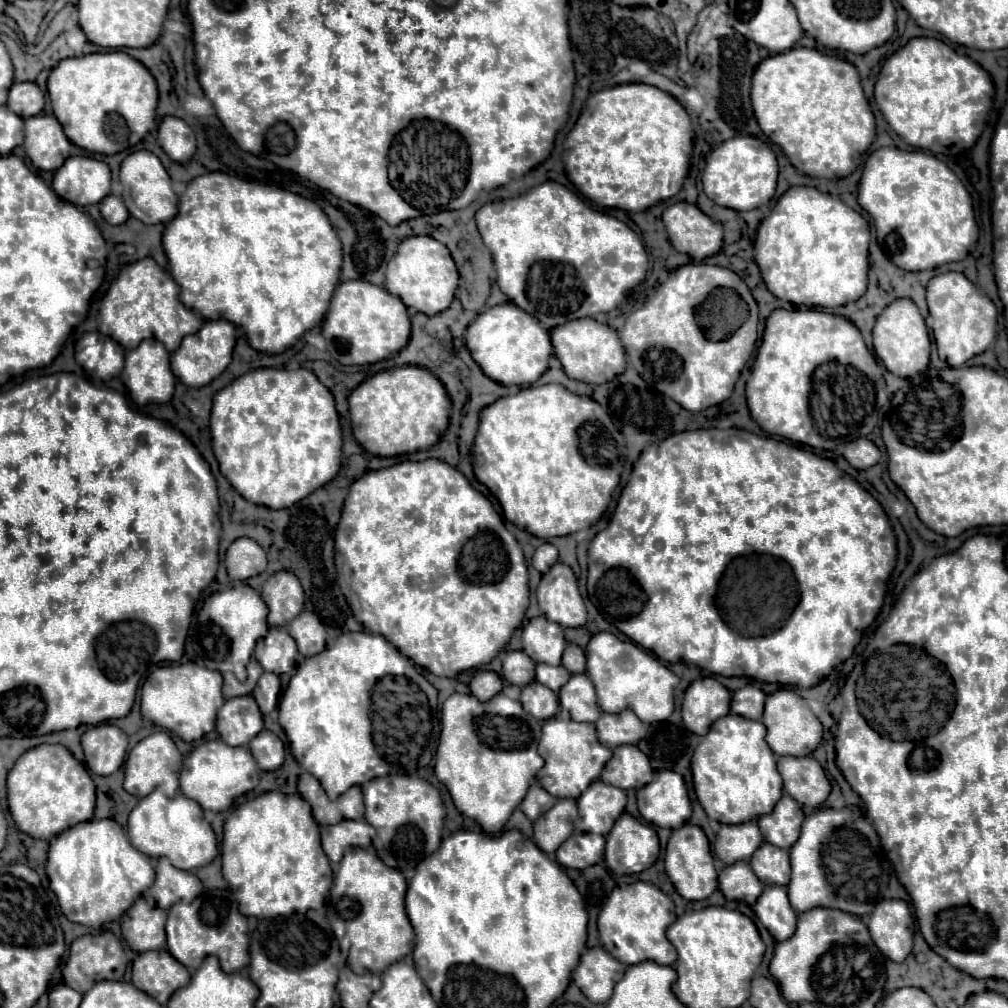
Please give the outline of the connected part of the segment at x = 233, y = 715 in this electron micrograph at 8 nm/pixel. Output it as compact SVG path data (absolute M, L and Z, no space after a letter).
M251 694L229 698L219 708L217 732L229 746L247 746L249 740L255 738L255 734L259 734L261 730L263 714Z

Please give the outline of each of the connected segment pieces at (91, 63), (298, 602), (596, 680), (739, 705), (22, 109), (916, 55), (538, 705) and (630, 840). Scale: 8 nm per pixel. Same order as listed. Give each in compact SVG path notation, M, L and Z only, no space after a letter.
M125 52L65 58L51 70L47 92L67 138L95 154L117 154L143 140L155 126L157 84L151 72Z
M287 572L273 574L261 588L261 596L269 608L269 626L287 626L301 610L305 594L301 582Z
M609 632L595 634L587 644L587 674L597 690L599 706L603 712L621 712L631 708L645 724L663 722L673 712L673 690L679 684L679 678L653 654L631 640L619 640Z
M745 686L741 690L733 692L733 702L731 702L731 712L759 720L763 716L763 702L765 702L765 692L757 686Z
M15 82L9 90L7 106L11 112L19 114L21 118L29 118L43 110L45 96L35 82L21 82L21 84Z
M913 38L905 48L897 50L885 60L875 84L875 104L883 112L887 124L915 148L929 150L933 154L959 154L969 152L983 132L985 118L993 106L995 86L991 74L983 70L969 56L957 54L951 46L937 38Z
M535 682L535 684L529 684L521 690L521 704L523 708L539 718L541 722L545 722L547 718L553 718L559 714L559 698L553 690L549 690L547 686Z
M625 812L607 834L605 864L619 876L637 874L653 866L659 850L657 832Z

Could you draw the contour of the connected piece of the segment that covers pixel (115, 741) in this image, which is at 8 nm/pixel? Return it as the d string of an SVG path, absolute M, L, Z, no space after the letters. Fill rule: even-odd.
M99 724L91 726L83 734L83 752L85 752L85 764L93 774L109 776L125 760L129 738L123 730L119 730L113 724Z

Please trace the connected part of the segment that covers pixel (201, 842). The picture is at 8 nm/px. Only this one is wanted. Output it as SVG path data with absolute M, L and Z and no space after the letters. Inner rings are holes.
M161 792L147 794L129 814L127 834L131 844L151 856L167 856L171 864L179 870L195 870L199 866L211 864L217 856L217 838L213 834L213 828L203 818L203 810L197 802L191 802L191 798L185 798L183 794L177 798L167 798Z

